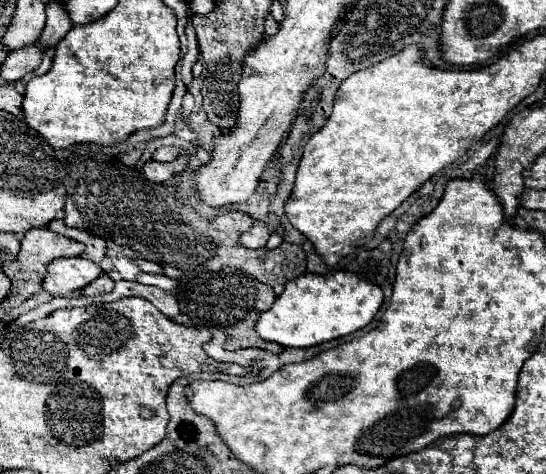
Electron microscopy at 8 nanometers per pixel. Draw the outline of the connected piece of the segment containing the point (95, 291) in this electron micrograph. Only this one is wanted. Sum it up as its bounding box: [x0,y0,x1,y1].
[82,273,114,295]

